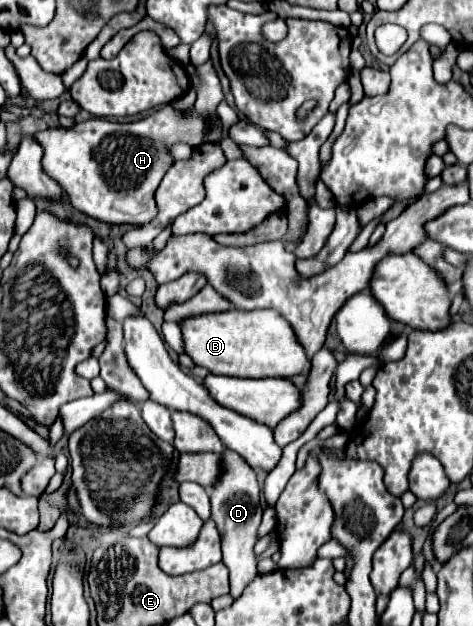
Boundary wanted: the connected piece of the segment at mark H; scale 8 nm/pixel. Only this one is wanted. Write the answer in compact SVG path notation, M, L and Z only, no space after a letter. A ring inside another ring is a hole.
M163 106L155 114L137 122L109 122L89 118L75 122L73 128L41 130L33 138L43 148L43 172L59 182L71 206L89 218L107 224L147 224L157 214L155 190L163 174L173 166L171 146L201 146L207 136L207 120L195 108L191 114L179 114Z

